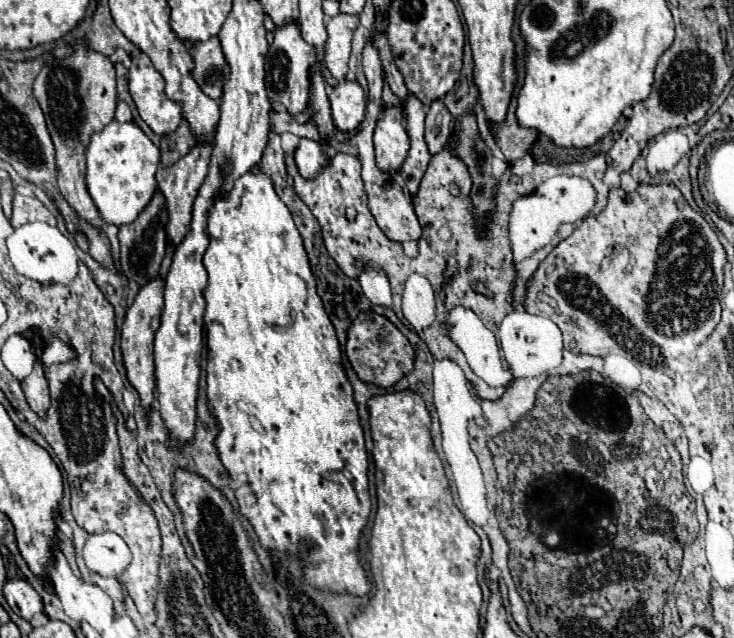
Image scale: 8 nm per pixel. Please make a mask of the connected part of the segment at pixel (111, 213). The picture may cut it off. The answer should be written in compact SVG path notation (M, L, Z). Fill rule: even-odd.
M112 120L102 132L92 134L86 148L86 186L100 216L114 226L134 222L152 200L158 186L156 170L160 166L160 150L134 124Z

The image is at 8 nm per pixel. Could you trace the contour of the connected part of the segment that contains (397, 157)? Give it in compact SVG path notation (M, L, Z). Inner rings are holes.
M402 106L384 108L382 118L376 122L374 130L374 148L380 170L400 170L410 150L410 136L406 132Z

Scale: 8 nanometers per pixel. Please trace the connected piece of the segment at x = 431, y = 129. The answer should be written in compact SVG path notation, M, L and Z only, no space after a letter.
M434 100L426 114L426 142L430 154L438 154L446 146L452 134L452 126L452 116L444 100Z

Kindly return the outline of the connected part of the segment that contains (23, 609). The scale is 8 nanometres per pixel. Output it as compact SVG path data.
M8 580L4 586L4 596L12 610L16 610L24 620L44 610L40 594L26 580Z

